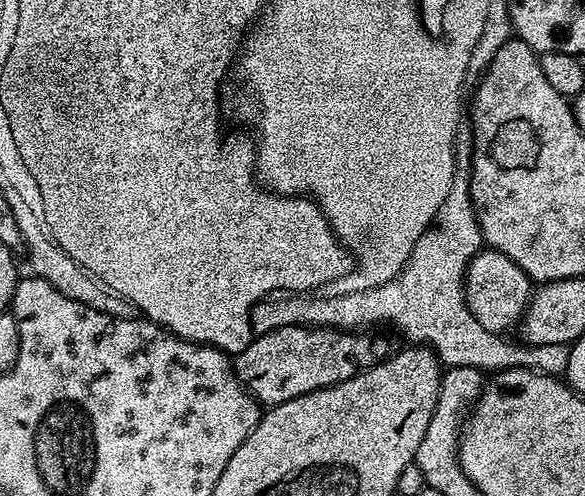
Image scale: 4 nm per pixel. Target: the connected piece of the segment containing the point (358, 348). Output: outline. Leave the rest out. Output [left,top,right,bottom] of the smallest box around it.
[235,324,394,405]

